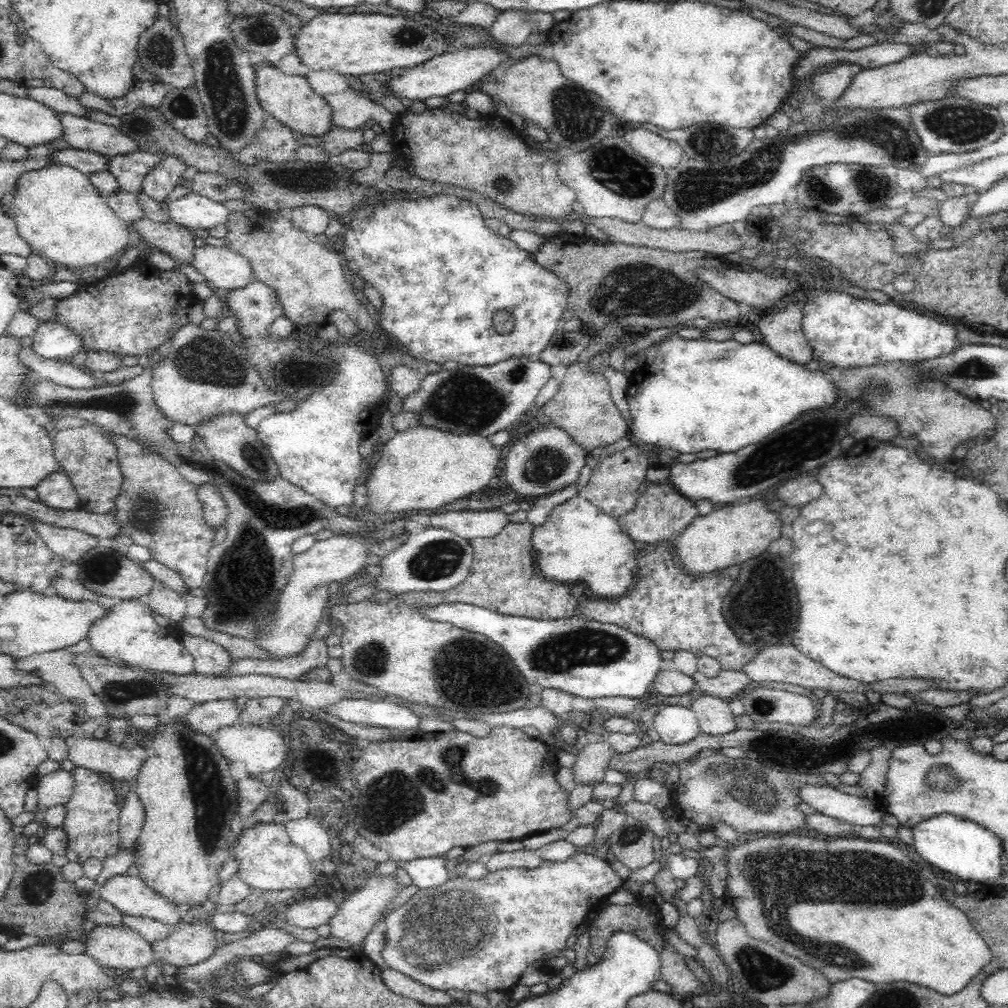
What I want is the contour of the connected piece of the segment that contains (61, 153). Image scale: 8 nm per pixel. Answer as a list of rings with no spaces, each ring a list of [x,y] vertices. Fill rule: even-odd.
[[[81,149],[51,151],[50,164],[68,165],[84,174],[106,170],[108,157]]]

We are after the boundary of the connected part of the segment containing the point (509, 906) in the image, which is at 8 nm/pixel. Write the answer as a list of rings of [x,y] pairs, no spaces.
[[[581,849],[564,862],[545,860],[538,868],[505,868],[496,872],[489,872],[482,880],[472,880],[462,874],[459,876],[450,875],[450,878],[443,885],[426,890],[420,889],[418,894],[414,894],[402,906],[394,908],[394,910],[389,911],[384,916],[383,921],[386,925],[384,935],[386,935],[386,942],[384,942],[384,948],[382,948],[382,959],[386,963],[386,968],[397,970],[403,975],[409,976],[416,982],[425,984],[434,990],[447,991],[454,989],[483,995],[490,991],[511,992],[519,984],[519,980],[527,966],[538,960],[542,960],[546,956],[560,953],[566,949],[568,936],[578,926],[588,922],[587,918],[590,912],[595,911],[596,906],[599,907],[603,904],[605,899],[618,889],[620,882],[621,880],[618,874],[616,874],[609,863],[605,863],[590,854],[583,853]]]

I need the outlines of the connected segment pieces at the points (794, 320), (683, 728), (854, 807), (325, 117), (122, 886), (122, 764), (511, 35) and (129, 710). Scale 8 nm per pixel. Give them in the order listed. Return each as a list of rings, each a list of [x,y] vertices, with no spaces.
[[[788,300],[784,308],[768,311],[758,325],[762,342],[778,356],[796,364],[813,360],[813,351],[801,327],[803,303],[803,300]]]
[[[665,705],[660,711],[660,714],[654,718],[652,727],[659,735],[660,740],[665,743],[677,745],[680,743],[692,740],[699,733],[699,724],[697,723],[697,716],[691,708],[683,705]]]
[[[804,784],[799,787],[799,796],[816,813],[836,818],[855,829],[880,825],[884,813],[877,801],[850,795],[828,784]]]
[[[266,62],[255,66],[257,100],[267,115],[303,136],[321,136],[332,128],[332,112],[324,98],[317,96],[302,76],[286,76]]]
[[[112,876],[99,887],[99,893],[101,899],[112,903],[123,915],[153,918],[164,924],[176,924],[180,920],[176,904],[164,899],[138,876]]]
[[[68,737],[65,742],[68,748],[67,759],[74,766],[106,774],[114,780],[129,784],[136,781],[141,759],[124,746],[84,737]]]
[[[508,9],[500,13],[498,18],[489,27],[486,27],[486,33],[498,45],[518,47],[527,42],[531,32],[550,31],[554,24],[556,22],[552,13]]]
[[[92,649],[74,654],[74,665],[78,667],[84,680],[92,689],[104,707],[107,708],[106,719],[115,720],[130,718],[136,714],[160,714],[170,706],[169,699],[174,696],[170,687],[160,680],[157,673],[152,673],[140,667],[120,666],[114,659],[107,659]]]

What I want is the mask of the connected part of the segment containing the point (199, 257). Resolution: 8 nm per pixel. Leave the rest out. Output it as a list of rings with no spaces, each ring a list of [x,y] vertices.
[[[204,244],[195,248],[190,265],[204,275],[217,294],[228,290],[244,289],[252,281],[250,263],[242,255],[226,249]]]

